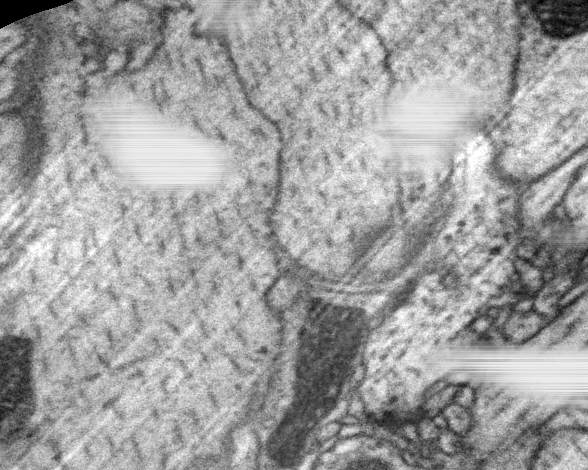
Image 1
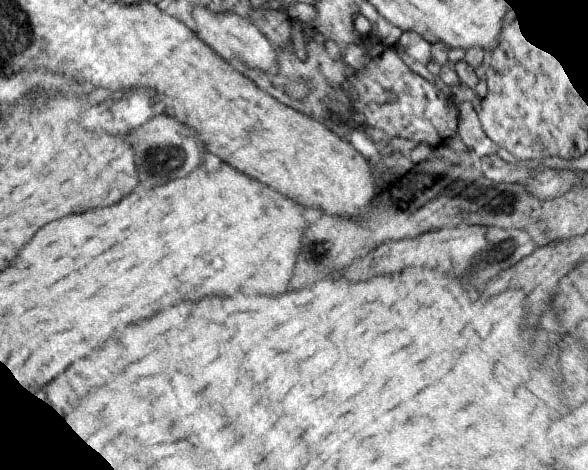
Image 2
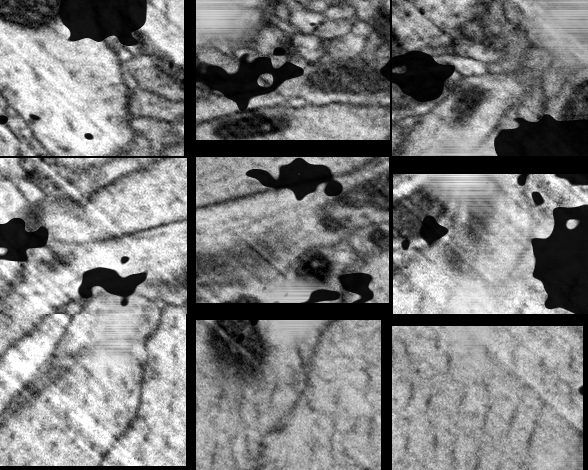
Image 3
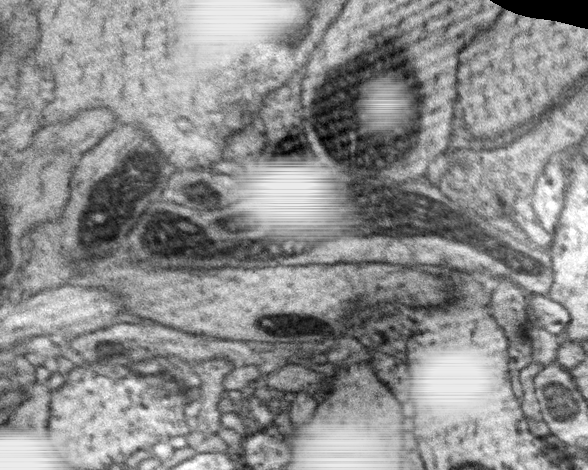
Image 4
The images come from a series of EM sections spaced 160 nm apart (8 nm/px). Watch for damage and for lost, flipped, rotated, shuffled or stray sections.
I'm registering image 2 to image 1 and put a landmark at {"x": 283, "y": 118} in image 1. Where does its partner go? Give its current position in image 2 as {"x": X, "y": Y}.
{"x": 183, "y": 277}

